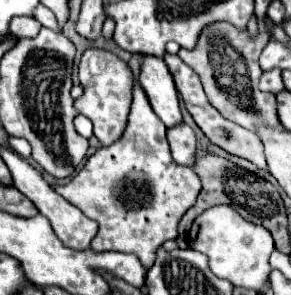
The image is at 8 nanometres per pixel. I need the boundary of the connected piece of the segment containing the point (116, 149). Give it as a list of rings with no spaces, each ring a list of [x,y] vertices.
[[[136,81],[134,85],[134,103],[128,117],[128,127],[124,135],[108,145],[100,147],[86,163],[78,169],[78,173],[64,185],[54,185],[54,189],[74,207],[78,207],[88,219],[94,219],[100,229],[96,237],[92,239],[94,251],[120,251],[120,253],[132,253],[140,259],[140,263],[148,269],[154,263],[154,251],[168,239],[176,239],[178,235],[178,223],[182,215],[194,205],[198,193],[200,193],[200,177],[192,167],[182,167],[170,157],[168,141],[166,141],[166,127],[156,117],[156,113],[150,107],[150,101],[142,89],[142,85]]]

